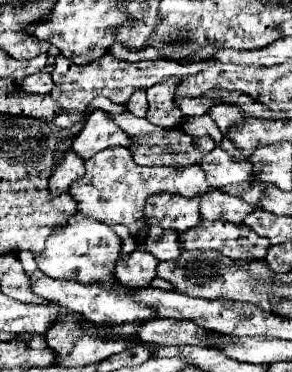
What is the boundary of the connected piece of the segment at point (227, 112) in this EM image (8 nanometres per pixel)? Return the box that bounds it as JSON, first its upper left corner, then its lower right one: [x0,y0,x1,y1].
[209,105,243,133]

